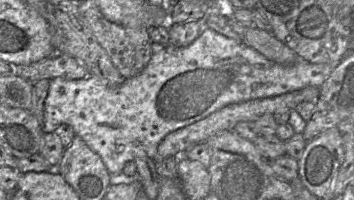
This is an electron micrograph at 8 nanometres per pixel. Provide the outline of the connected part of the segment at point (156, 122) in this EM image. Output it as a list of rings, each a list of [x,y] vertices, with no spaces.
[[[169,24],[149,30],[151,42],[164,45],[164,49],[152,54],[147,66],[136,76],[128,78],[117,88],[104,84],[96,76],[67,80],[61,77],[50,79],[44,102],[44,132],[54,132],[61,124],[70,125],[88,147],[97,153],[112,176],[122,174],[127,162],[134,161],[135,148],[143,146],[147,154],[153,145],[158,145],[169,133],[195,123],[230,104],[253,99],[276,97],[308,86],[321,88],[337,65],[313,64],[299,59],[294,65],[283,66],[268,60],[262,54],[210,28],[203,28],[200,35],[186,47],[168,45]]]

